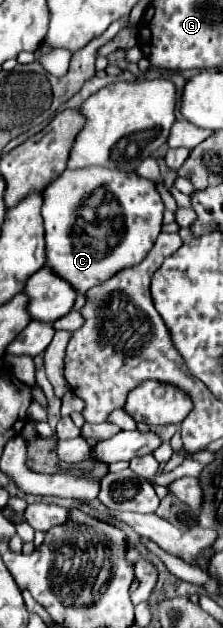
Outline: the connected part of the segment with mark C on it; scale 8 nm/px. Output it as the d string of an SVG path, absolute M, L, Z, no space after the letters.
M88 167L80 171L66 169L58 179L54 179L44 189L42 217L46 229L48 265L58 275L64 275L64 279L68 279L68 283L72 283L80 293L86 293L96 283L110 279L116 271L138 265L148 255L152 243L156 241L162 229L162 215L164 215L164 203L160 193L156 191L156 185L150 179L140 177L138 173L118 169L112 171L104 167Z

